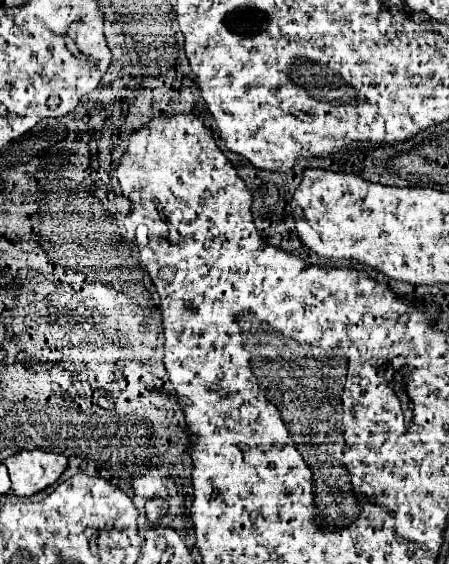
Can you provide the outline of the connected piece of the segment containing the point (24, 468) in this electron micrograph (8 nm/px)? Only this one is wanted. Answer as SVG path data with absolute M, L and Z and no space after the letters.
M21 451L5 459L11 477L11 491L17 497L31 497L55 483L67 469L67 457L45 451Z

